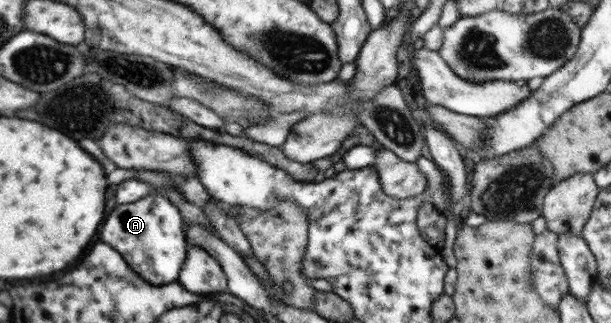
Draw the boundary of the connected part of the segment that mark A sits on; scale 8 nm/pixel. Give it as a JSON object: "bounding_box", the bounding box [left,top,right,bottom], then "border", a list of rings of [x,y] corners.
{"bounding_box":[102,193,186,284],"border":[[[152,193],[133,203],[122,204],[110,212],[106,228],[102,228],[102,242],[118,248],[134,272],[146,276],[150,284],[170,284],[180,276],[186,260],[186,239],[182,230],[182,216],[166,195]]]}

